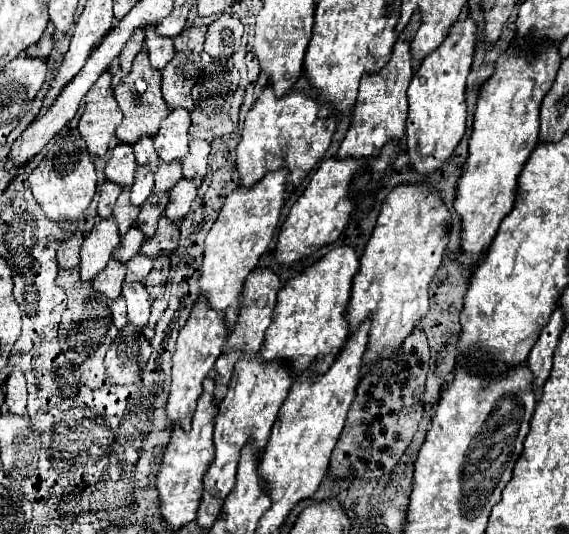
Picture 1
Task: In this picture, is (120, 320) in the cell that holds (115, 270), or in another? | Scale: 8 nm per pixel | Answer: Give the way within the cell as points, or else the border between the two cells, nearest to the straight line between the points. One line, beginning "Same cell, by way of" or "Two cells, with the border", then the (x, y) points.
Two cells, with the border (112, 303), (115, 302), (117, 298), (121, 297)

